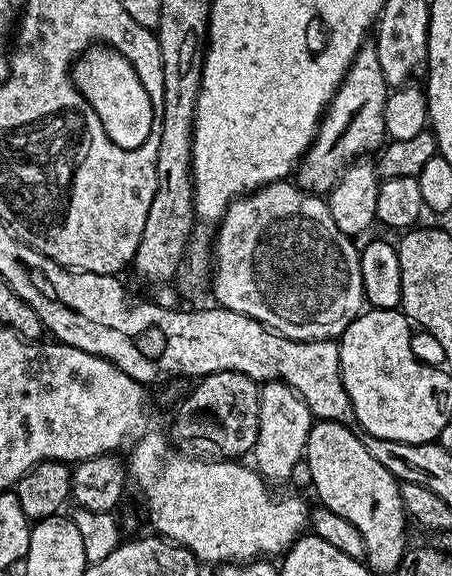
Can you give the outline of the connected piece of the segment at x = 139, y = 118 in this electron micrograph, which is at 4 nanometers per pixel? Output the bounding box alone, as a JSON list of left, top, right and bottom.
[72,46,152,150]

